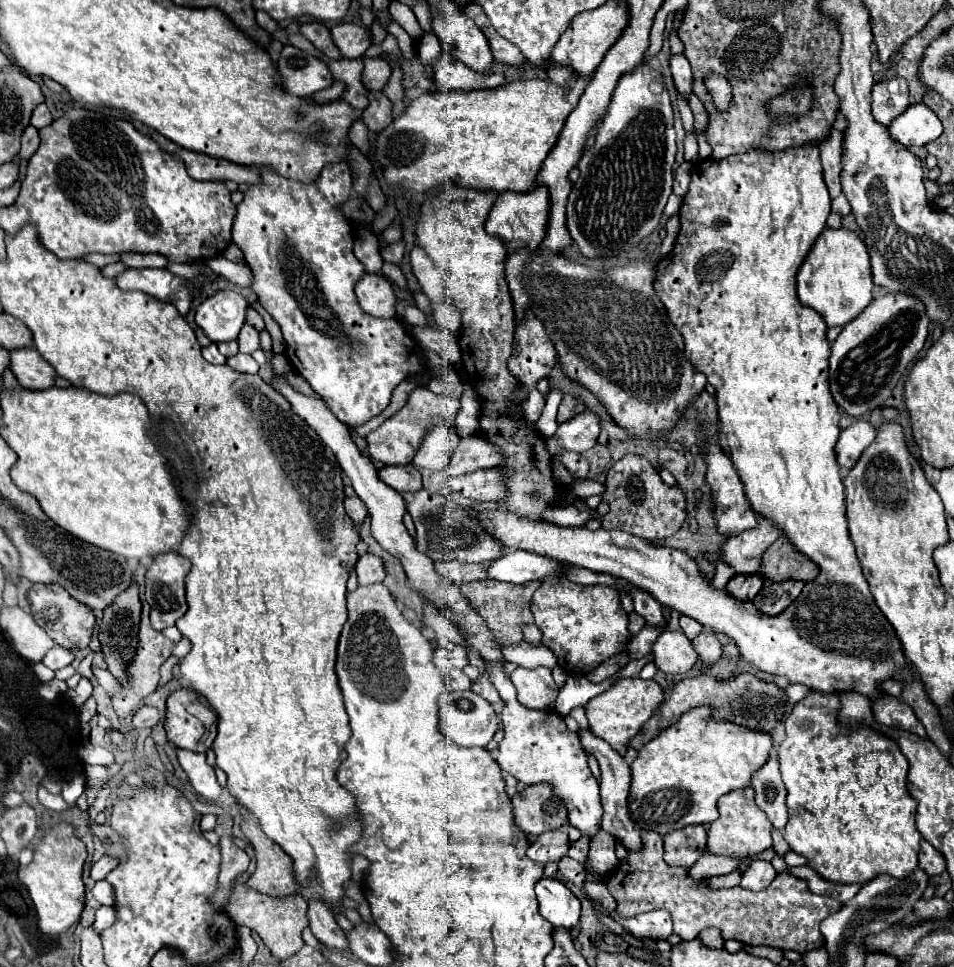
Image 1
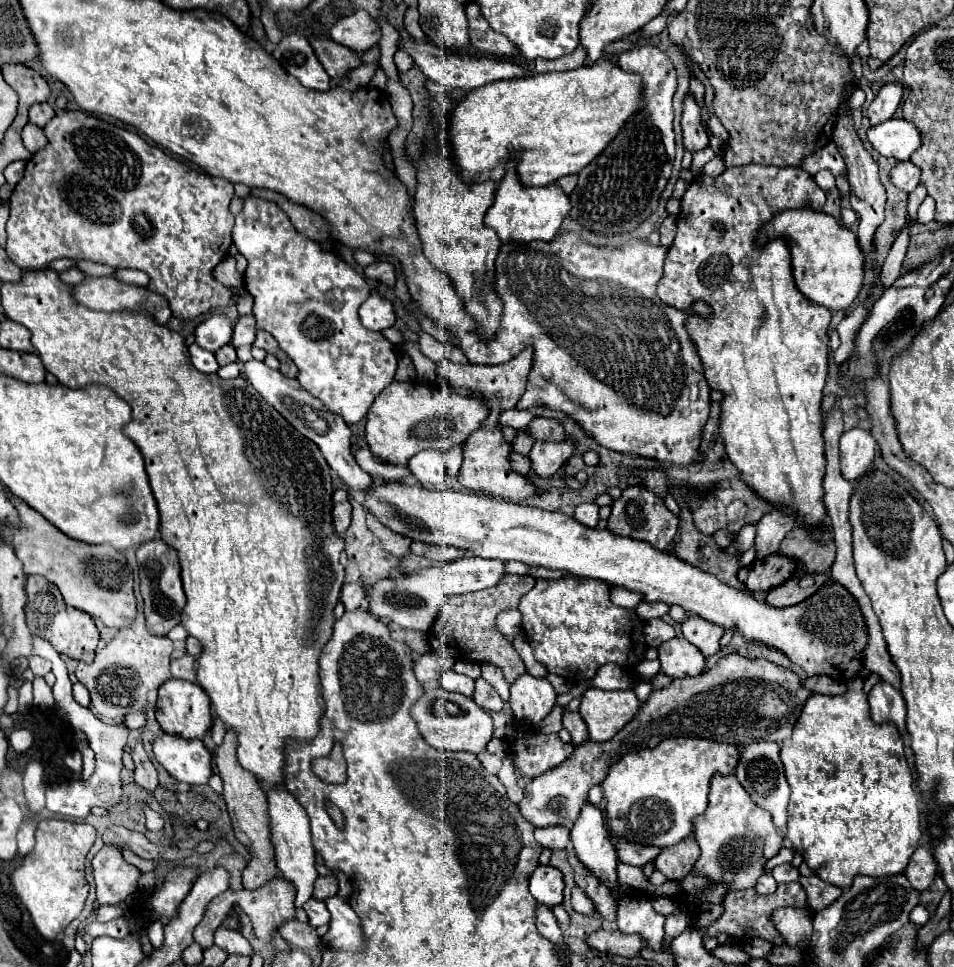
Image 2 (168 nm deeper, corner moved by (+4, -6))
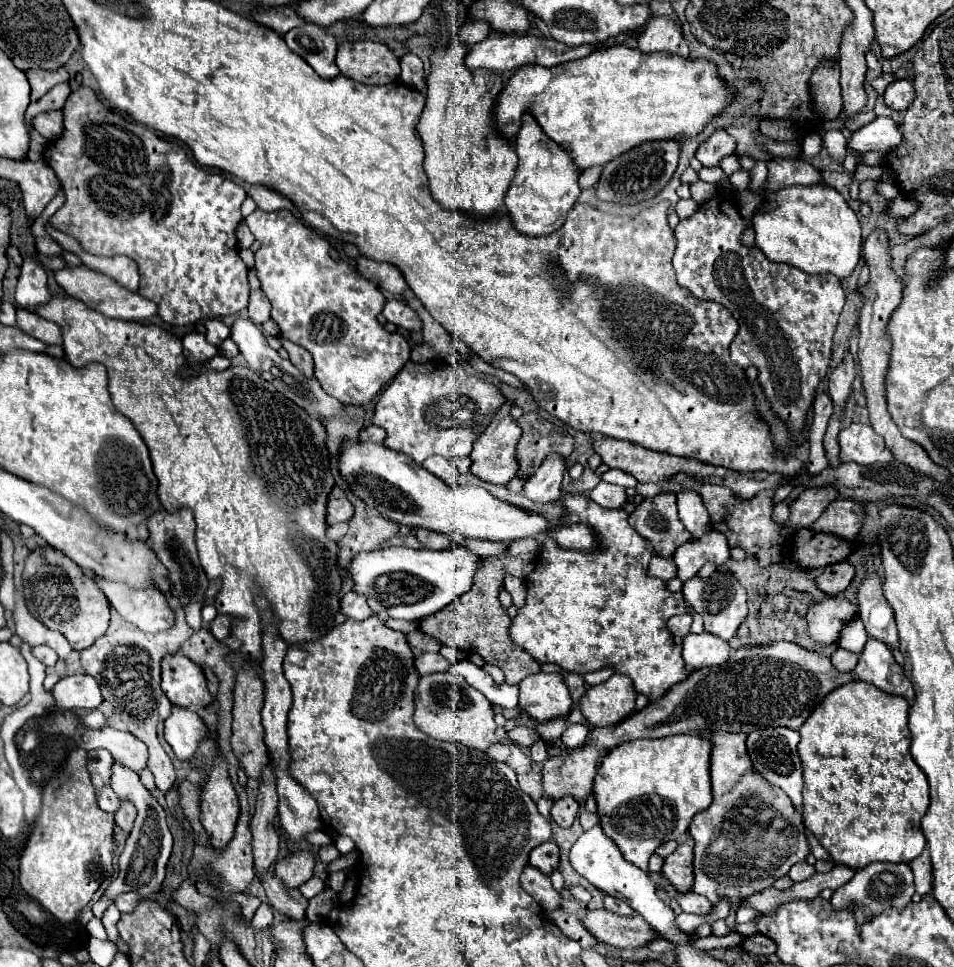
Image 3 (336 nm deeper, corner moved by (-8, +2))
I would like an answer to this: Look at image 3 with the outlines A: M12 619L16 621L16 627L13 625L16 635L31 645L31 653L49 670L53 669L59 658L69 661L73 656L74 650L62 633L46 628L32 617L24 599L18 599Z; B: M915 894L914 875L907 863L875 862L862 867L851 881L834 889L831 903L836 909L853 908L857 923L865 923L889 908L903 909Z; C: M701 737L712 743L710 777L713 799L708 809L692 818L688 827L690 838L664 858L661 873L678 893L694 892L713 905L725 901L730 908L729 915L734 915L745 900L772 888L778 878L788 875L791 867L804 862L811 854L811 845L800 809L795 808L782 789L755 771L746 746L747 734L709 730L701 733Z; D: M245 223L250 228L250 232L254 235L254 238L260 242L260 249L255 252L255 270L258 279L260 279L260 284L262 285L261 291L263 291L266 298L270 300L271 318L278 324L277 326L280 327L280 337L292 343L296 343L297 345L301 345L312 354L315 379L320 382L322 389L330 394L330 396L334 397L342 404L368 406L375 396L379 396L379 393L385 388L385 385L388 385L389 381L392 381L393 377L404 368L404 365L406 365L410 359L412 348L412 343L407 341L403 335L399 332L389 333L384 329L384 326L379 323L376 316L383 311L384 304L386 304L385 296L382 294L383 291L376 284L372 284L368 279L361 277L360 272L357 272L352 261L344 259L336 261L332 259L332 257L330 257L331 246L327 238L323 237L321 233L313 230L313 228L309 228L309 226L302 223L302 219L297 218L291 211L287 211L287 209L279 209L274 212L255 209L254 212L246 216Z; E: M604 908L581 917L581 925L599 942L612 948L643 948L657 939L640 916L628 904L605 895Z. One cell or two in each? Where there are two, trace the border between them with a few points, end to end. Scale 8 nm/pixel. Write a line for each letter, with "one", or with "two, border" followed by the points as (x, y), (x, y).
A: two, border (31, 647), (37, 644), (45, 644), (59, 657)
B: one
C: two, border (690, 838), (693, 840), (692, 891)
D: one
E: two, border (604, 908), (627, 917), (632, 916), (634, 913)

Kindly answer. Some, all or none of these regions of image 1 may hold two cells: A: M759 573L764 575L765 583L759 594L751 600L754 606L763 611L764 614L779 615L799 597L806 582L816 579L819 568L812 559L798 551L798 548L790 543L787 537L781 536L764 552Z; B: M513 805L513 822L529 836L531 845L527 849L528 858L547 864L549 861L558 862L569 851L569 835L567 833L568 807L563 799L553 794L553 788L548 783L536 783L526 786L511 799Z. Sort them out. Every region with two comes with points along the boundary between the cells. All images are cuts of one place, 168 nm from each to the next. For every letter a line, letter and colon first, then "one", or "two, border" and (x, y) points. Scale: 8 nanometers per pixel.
A: two, border (765, 580), (779, 581), (794, 578), (805, 582)
B: two, border (565, 829), (563, 827), (544, 831), (530, 839)

